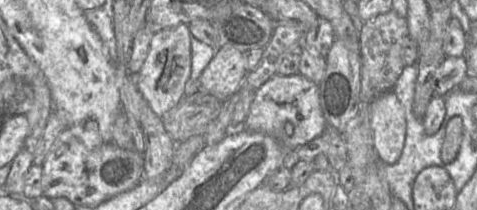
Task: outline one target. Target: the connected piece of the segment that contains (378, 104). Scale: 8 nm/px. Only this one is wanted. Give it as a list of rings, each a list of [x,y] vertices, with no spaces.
[[[386,92],[369,102],[367,108],[374,152],[382,163],[396,163],[406,138],[402,104],[395,93]]]

